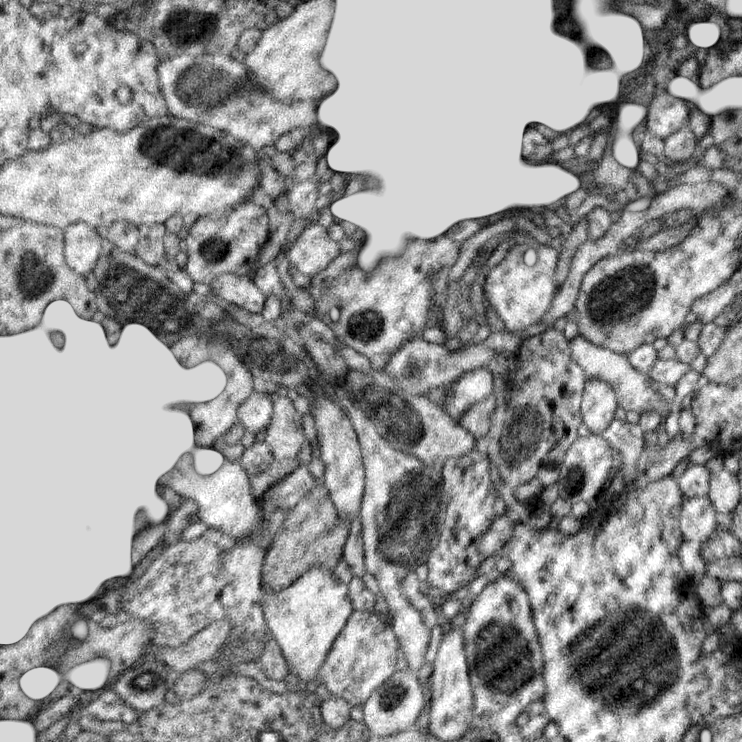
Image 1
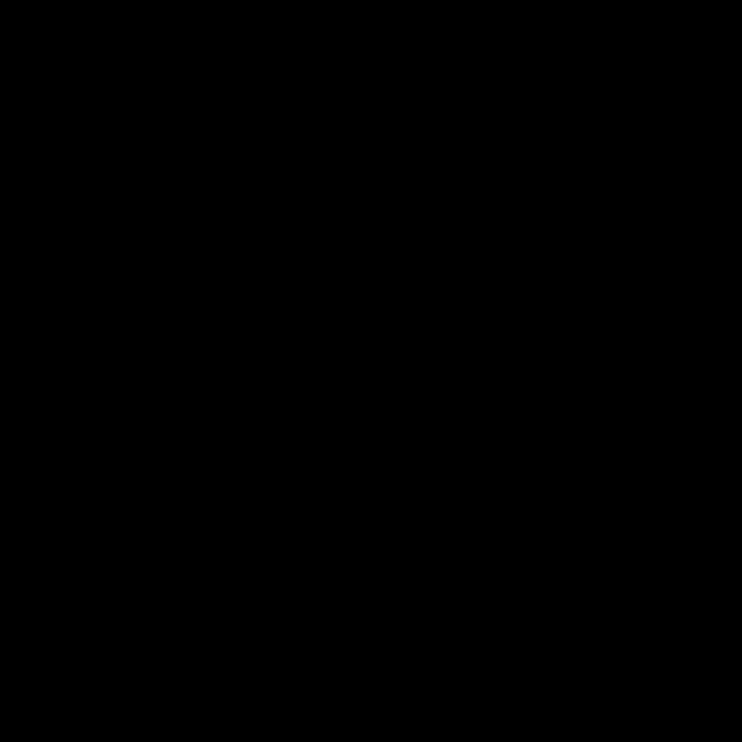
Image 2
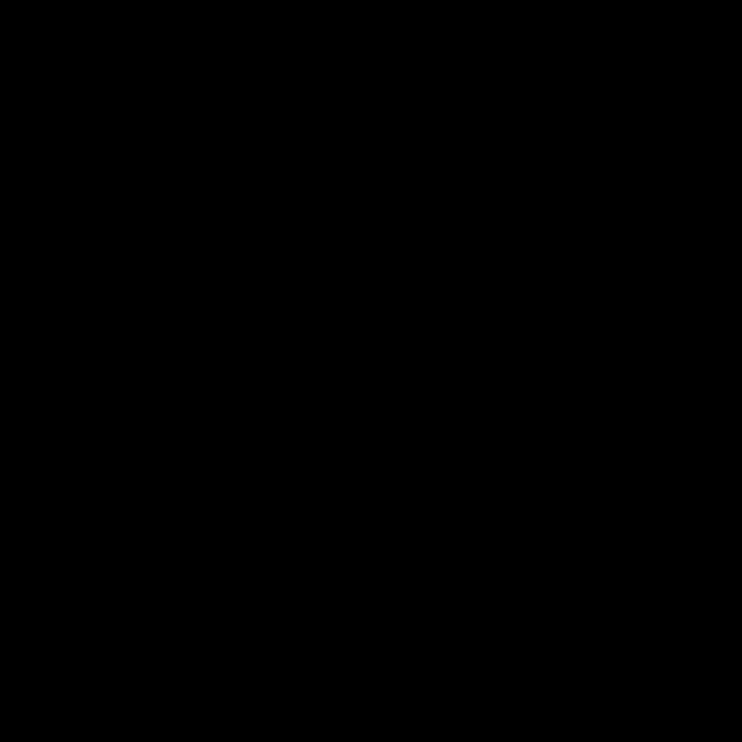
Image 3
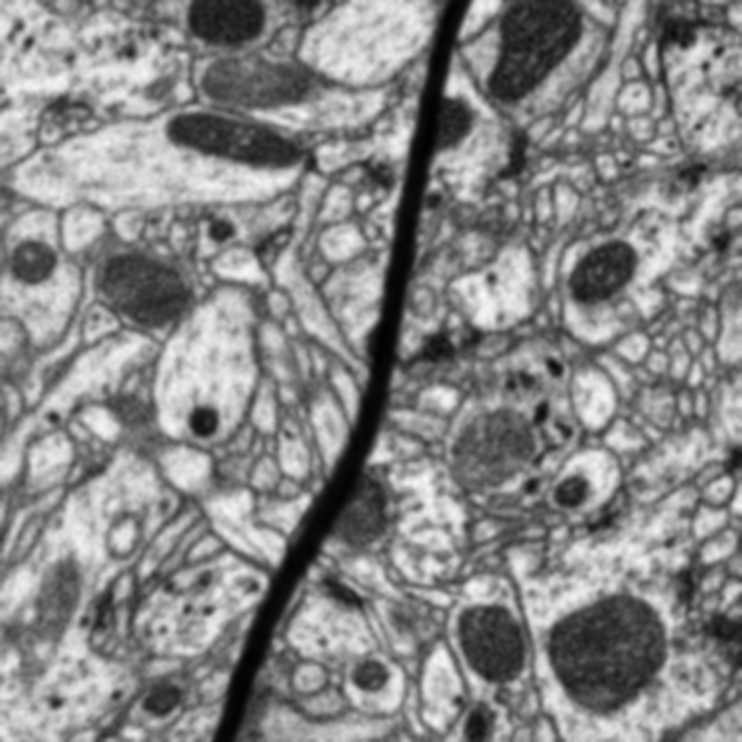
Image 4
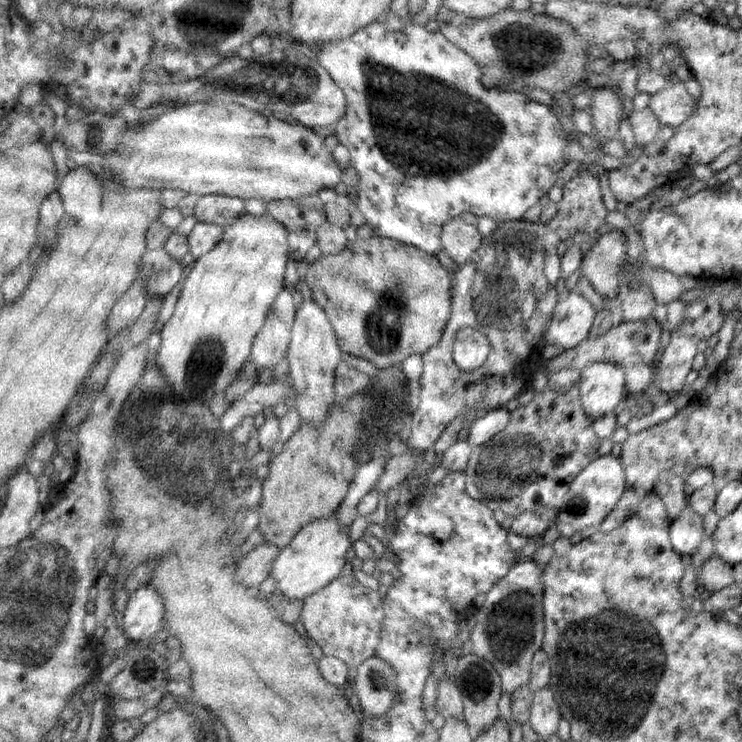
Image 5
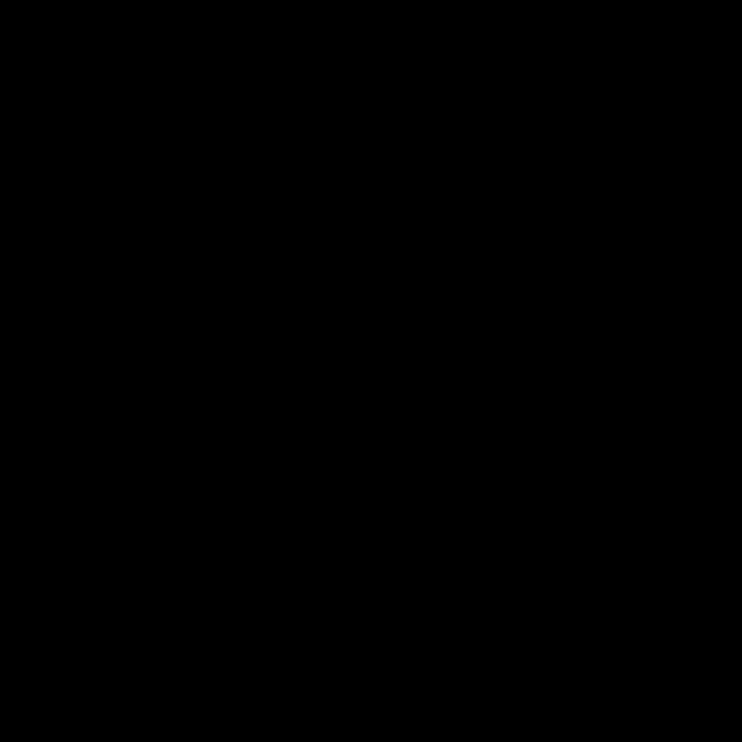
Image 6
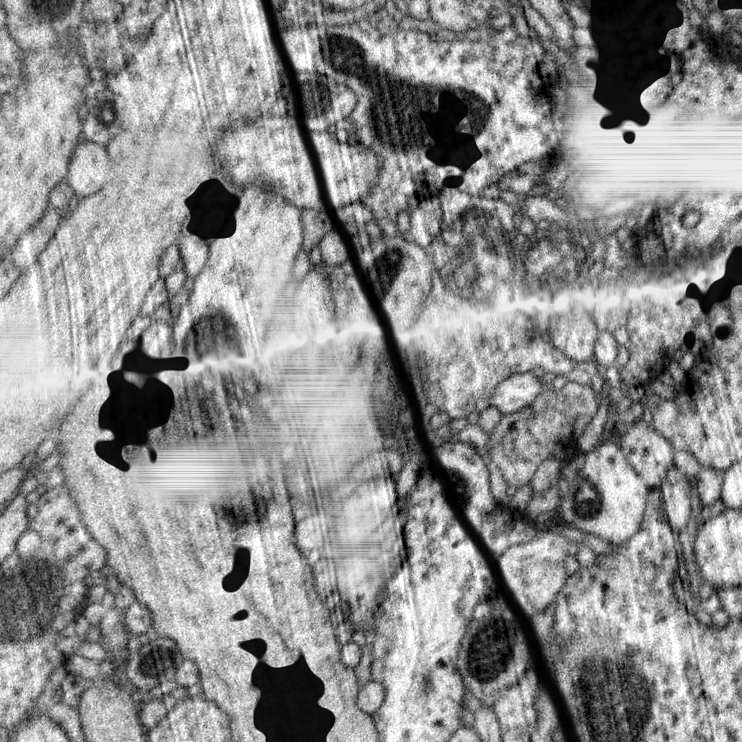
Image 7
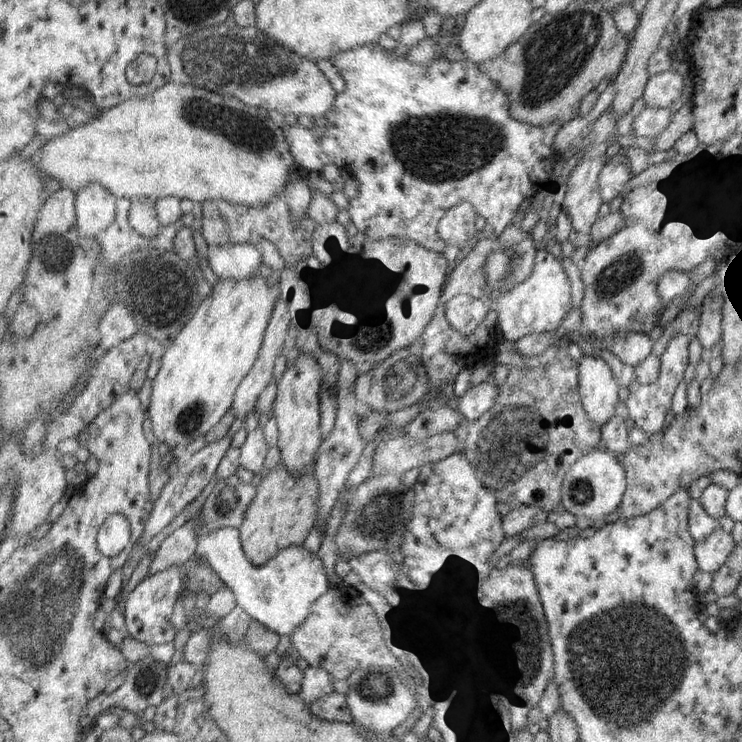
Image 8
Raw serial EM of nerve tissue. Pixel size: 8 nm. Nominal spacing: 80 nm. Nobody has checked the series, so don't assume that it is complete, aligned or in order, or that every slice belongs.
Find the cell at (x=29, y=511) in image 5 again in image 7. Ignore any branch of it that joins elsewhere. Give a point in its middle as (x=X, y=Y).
(x=2, y=543)

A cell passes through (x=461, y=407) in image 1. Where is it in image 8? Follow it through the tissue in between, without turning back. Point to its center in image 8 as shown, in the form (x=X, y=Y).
(x=476, y=403)

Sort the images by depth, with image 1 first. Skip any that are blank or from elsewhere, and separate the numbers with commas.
1, 4, 8, 5, 7

